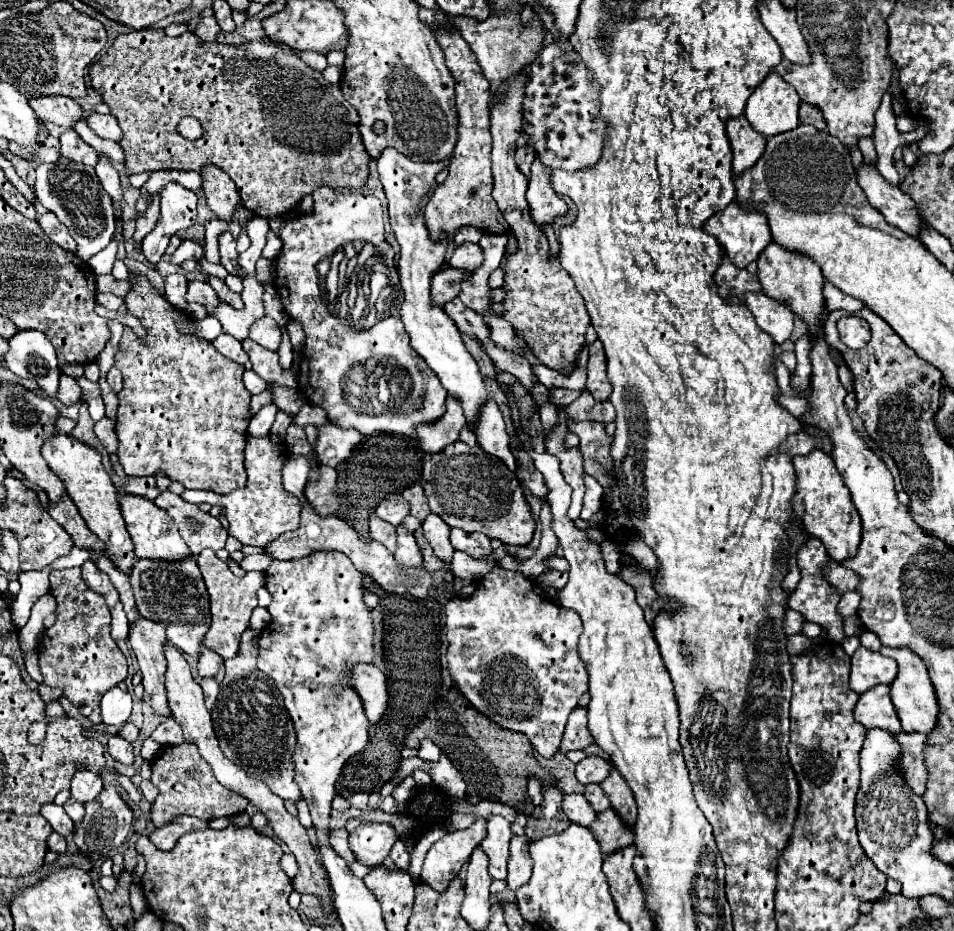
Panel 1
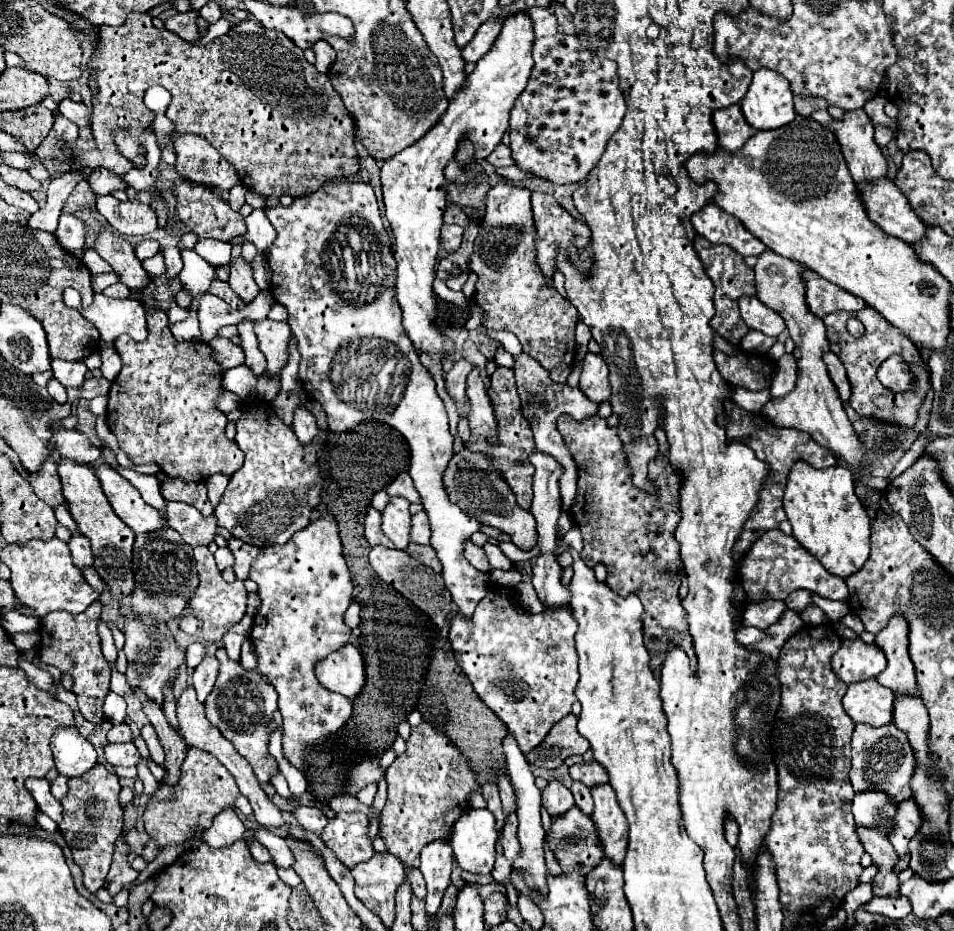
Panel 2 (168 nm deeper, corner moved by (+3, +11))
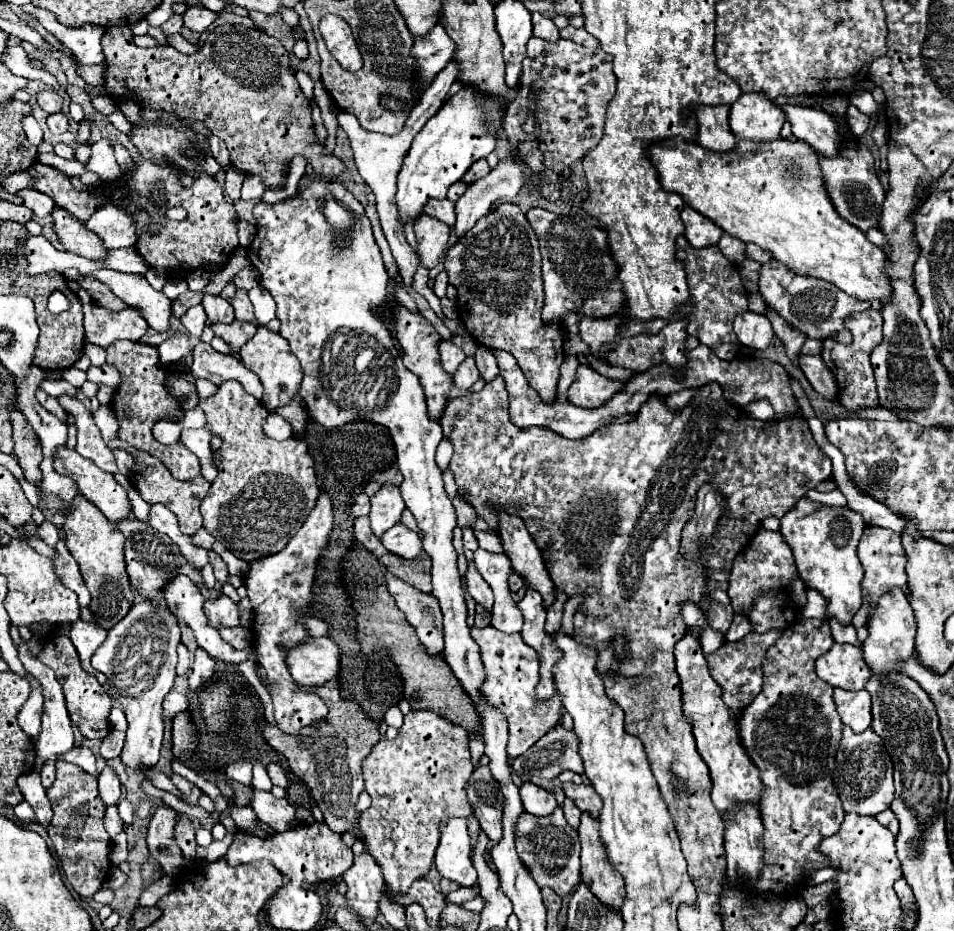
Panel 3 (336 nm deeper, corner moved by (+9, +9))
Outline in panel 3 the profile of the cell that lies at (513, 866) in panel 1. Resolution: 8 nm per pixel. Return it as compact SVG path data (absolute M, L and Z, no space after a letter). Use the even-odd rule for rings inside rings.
M477 767L471 783L467 787L469 801L473 805L473 813L483 813L481 827L489 835L493 843L501 839L501 809L503 809L503 795L499 791L499 783L493 779L489 767Z

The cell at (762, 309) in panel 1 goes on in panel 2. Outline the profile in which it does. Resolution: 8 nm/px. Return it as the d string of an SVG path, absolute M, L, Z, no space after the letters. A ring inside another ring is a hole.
M741 297L739 311L741 311L741 319L749 329L755 329L773 337L785 331L785 323L781 321L781 317L777 317L777 313L773 313L771 309L765 309L765 305L757 301L757 297Z

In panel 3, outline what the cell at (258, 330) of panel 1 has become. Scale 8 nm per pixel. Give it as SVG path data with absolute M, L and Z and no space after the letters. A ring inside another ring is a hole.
M259 325L257 327L257 333L253 335L253 339L249 339L241 351L241 361L247 369L251 369L253 373L259 375L263 387L265 387L265 395L263 395L263 405L269 409L269 411L275 411L279 405L285 405L297 391L299 391L299 383L301 383L301 365L299 365L299 359L291 353L289 349L289 343L277 333L277 331L271 331L267 329L265 325Z

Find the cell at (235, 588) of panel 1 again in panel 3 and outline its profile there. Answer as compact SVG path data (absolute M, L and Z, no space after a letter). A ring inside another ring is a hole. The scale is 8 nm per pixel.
M219 595L217 599L207 599L205 605L203 605L203 611L209 619L209 625L215 627L215 629L239 625L237 607L227 595Z

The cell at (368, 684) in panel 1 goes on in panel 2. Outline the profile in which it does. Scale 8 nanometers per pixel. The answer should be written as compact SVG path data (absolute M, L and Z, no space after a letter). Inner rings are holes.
M345 643L315 665L315 675L325 689L353 699L365 683L363 657L355 645Z

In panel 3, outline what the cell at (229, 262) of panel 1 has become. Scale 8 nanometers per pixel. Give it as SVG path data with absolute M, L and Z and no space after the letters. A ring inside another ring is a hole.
M237 289L235 295L233 295L233 299L231 299L231 305L235 309L235 319L239 319L239 321L253 321L255 323L253 305L249 301L247 289Z

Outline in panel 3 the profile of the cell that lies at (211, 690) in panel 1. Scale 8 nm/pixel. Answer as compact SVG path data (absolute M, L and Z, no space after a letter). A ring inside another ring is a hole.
M197 649L193 667L191 667L189 679L187 679L189 681L189 691L199 693L209 683L213 673L215 673L215 659L211 655L207 655L203 649Z

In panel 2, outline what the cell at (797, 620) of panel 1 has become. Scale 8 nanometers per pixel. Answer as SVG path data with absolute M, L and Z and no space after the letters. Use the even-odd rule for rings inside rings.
M763 601L763 603L747 603L743 611L743 625L745 627L757 627L765 629L777 621L779 613L783 613L787 607L783 601Z

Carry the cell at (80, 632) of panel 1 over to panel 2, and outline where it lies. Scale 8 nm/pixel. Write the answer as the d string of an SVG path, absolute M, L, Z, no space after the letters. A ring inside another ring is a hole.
M101 603L91 605L85 613L73 615L65 611L53 611L43 617L41 627L41 661L47 665L57 667L63 673L69 673L75 679L73 693L77 695L77 707L81 715L91 721L93 725L101 725L103 717L103 701L111 691L111 667L103 659L99 635L97 635L97 621L101 615Z

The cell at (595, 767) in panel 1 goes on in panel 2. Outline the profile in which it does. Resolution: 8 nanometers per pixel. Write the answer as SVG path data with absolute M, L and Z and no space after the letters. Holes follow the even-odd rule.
M597 761L583 763L583 765L573 765L569 769L569 775L571 775L573 781L581 781L587 787L605 785L609 781L609 775L605 773L605 769L601 769L601 765L597 765Z

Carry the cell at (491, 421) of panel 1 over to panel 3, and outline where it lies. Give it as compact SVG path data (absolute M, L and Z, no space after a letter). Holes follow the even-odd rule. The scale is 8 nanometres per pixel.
M467 357L467 359L459 365L459 369L455 371L455 375L453 375L453 383L455 383L455 387L461 389L461 391L469 391L471 385L473 385L477 379L479 379L479 369L477 369L473 357Z

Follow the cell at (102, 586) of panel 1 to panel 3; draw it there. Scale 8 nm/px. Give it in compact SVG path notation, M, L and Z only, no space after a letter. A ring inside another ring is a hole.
M43 523L41 525L41 539L49 545L49 547L57 547L59 539L61 539L61 531L53 525L53 523Z

